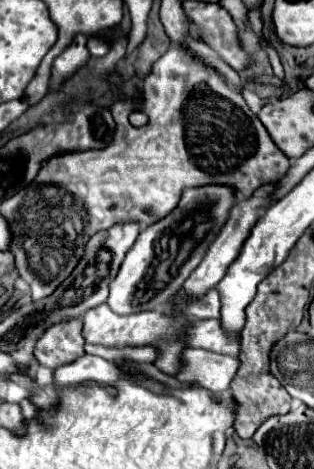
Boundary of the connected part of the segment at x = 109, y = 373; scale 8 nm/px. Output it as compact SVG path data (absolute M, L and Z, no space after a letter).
M82 355L80 359L60 365L54 371L54 383L56 385L70 385L80 381L100 381L100 383L112 383L120 377L114 363L94 357L94 355Z

